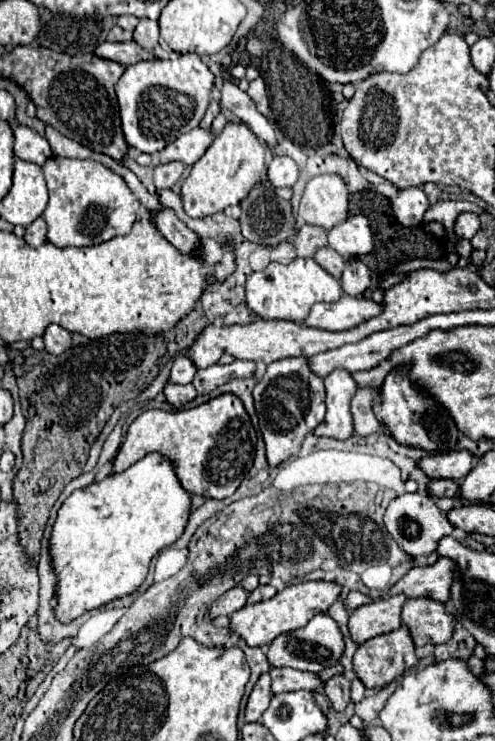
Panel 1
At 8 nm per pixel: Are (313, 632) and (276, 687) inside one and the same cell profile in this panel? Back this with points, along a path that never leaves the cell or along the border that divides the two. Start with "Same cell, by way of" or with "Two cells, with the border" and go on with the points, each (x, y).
Two cells, with the border (270, 667), (289, 667), (294, 668), (295, 670), (316, 673)

